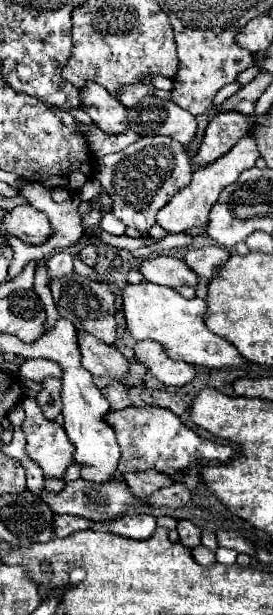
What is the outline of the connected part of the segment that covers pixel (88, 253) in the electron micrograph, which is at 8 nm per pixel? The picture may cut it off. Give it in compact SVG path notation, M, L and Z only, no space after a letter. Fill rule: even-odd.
M87 244L83 250L81 250L81 260L87 264L87 266L95 266L97 264L97 256L99 256L99 248L95 244Z

